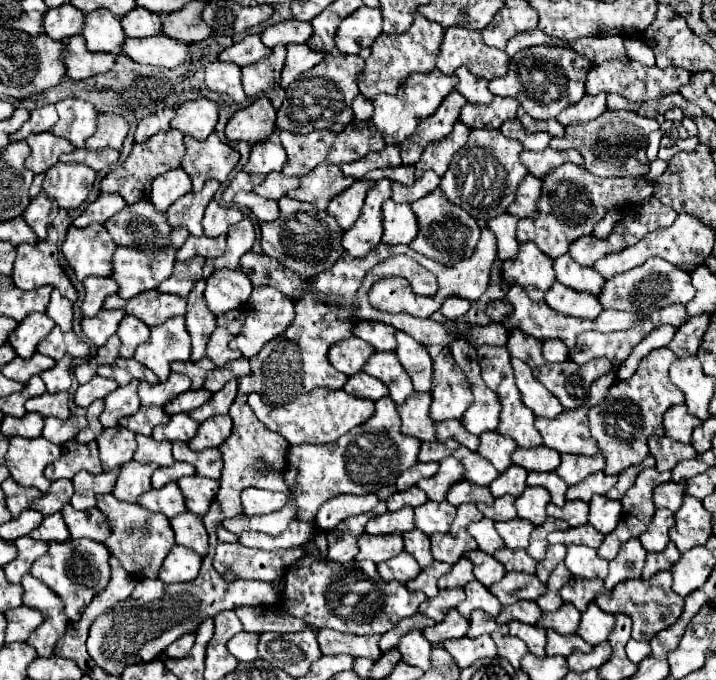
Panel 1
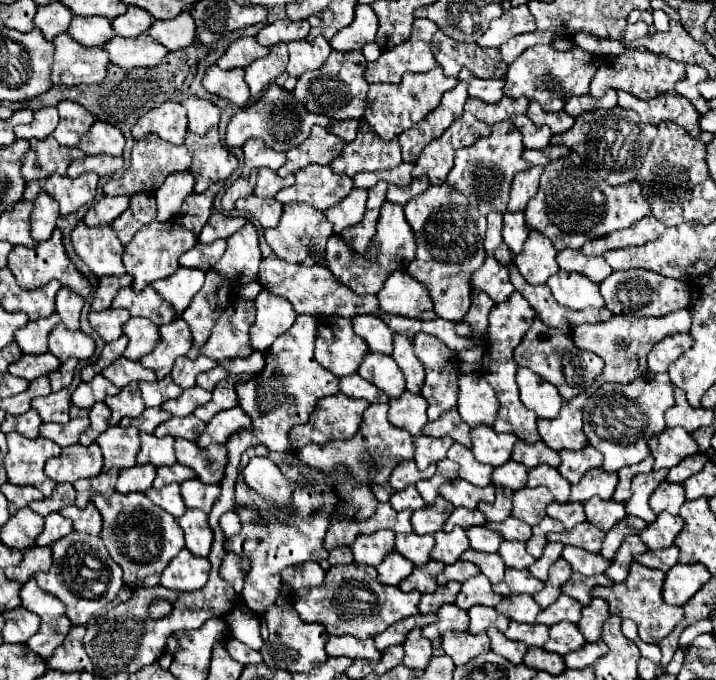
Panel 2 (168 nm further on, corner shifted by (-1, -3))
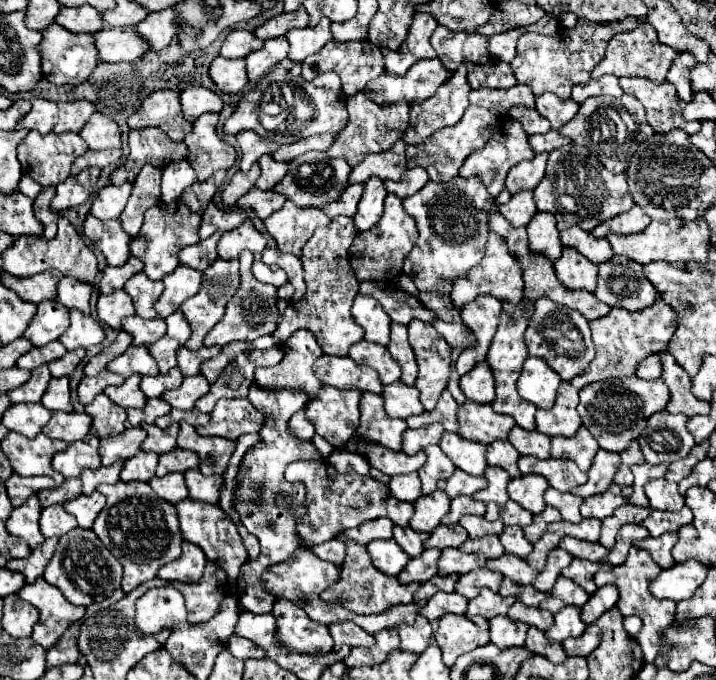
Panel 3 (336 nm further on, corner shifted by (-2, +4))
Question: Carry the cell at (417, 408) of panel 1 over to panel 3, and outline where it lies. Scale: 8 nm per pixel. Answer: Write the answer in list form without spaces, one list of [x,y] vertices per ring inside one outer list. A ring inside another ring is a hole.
[[[402,382],[388,384],[384,386],[382,398],[384,398],[384,410],[390,418],[406,420],[410,416],[424,412],[424,406],[420,402],[420,392],[416,386],[406,386]]]

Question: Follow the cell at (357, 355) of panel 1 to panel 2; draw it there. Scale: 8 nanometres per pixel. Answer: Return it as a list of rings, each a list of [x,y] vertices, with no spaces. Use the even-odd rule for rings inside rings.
[[[319,317],[317,323],[315,359],[337,377],[355,373],[369,351],[365,339],[355,335],[349,319]]]

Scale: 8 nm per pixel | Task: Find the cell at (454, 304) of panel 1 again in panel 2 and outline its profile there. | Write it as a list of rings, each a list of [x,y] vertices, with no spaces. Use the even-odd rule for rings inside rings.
[[[447,183],[431,185],[427,191],[423,191],[423,195],[411,199],[403,209],[417,241],[417,253],[407,267],[407,273],[427,287],[437,317],[463,321],[471,307],[469,277],[485,261],[483,239],[487,219],[479,215],[477,207],[471,207],[463,193],[453,191],[453,187]]]

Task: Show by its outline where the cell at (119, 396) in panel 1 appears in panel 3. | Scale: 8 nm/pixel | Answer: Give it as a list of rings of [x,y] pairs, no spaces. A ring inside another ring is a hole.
[[[130,376],[124,384],[106,388],[104,394],[122,408],[142,408],[146,404],[146,396],[140,390],[140,376]]]

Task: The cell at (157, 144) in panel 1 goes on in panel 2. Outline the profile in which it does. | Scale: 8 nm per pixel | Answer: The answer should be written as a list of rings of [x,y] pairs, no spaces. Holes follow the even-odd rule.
[[[147,135],[145,139],[135,141],[135,145],[131,149],[131,165],[129,165],[129,169],[121,177],[107,181],[103,191],[109,197],[115,197],[115,195],[131,197],[135,193],[143,193],[143,191],[147,193],[147,191],[159,189],[167,175],[177,173],[177,171],[187,171],[189,165],[191,165],[191,151],[187,151],[185,145],[171,145],[171,143],[163,141],[163,139],[159,139],[157,135]]]

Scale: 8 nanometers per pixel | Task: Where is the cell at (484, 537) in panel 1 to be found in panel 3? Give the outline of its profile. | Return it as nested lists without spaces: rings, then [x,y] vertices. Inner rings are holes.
[[[464,516],[464,520],[460,520],[460,526],[466,528],[470,538],[482,538],[486,534],[500,534],[504,530],[504,524],[488,522],[486,518],[478,518],[478,516]]]

